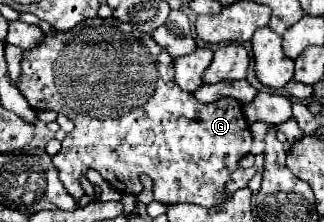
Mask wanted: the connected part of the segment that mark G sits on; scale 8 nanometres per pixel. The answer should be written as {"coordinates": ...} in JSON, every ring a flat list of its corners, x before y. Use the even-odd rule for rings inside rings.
{"coordinates":[[113,16,111,18,95,18,95,20,85,20,81,24,77,24,73,30,69,32,57,32,57,34,47,34,45,40,33,48,33,50,27,50,23,52,23,62,21,62,21,76,19,76,19,84,17,84,19,92,27,98,27,102,35,108,35,110,55,110,55,112,61,112,65,114,67,118,71,118,75,122,75,128,65,136,65,140,61,142,61,150,53,156,53,164,55,168,59,170,59,178,63,182,63,186,67,188,67,192,79,200,81,196,85,196,85,190,81,186,81,178,87,174,87,170,97,170,103,180,115,188,117,192,121,194,133,194,137,196,141,190,143,190,143,184,139,182,139,174,145,172,151,176,153,180,153,194,155,194,155,200,161,202,161,204,181,204,181,202,189,202,189,204,201,204,201,206,219,206,225,196,227,196,227,190,225,190,225,182,227,178,231,176,231,172,235,172,239,168,239,160,249,154,251,150,251,130,249,130,249,124,247,120,243,118,243,110,241,110,241,104,237,100,233,100,231,96,223,96,211,104,199,104,193,94,189,92,183,92,179,86,175,86,175,80,173,80,173,58,167,56,167,52,163,52,163,48,159,48,159,44,155,44,155,40,145,34,145,32,139,32,135,28,131,28,131,24,123,24,119,20,115,20]]}

